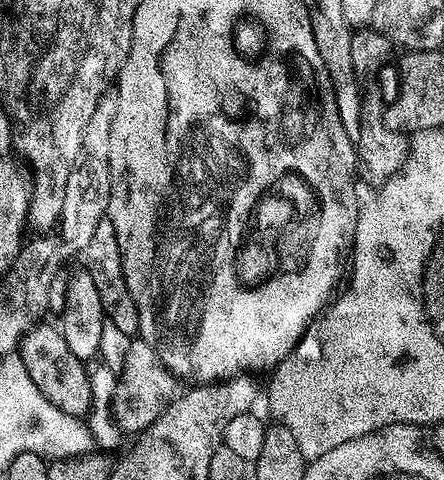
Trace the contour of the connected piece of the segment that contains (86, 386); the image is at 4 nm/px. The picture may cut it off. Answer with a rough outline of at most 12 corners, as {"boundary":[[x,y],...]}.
{"boundary":[[39,324],[17,354],[61,412],[91,412],[90,372],[62,332]]}

